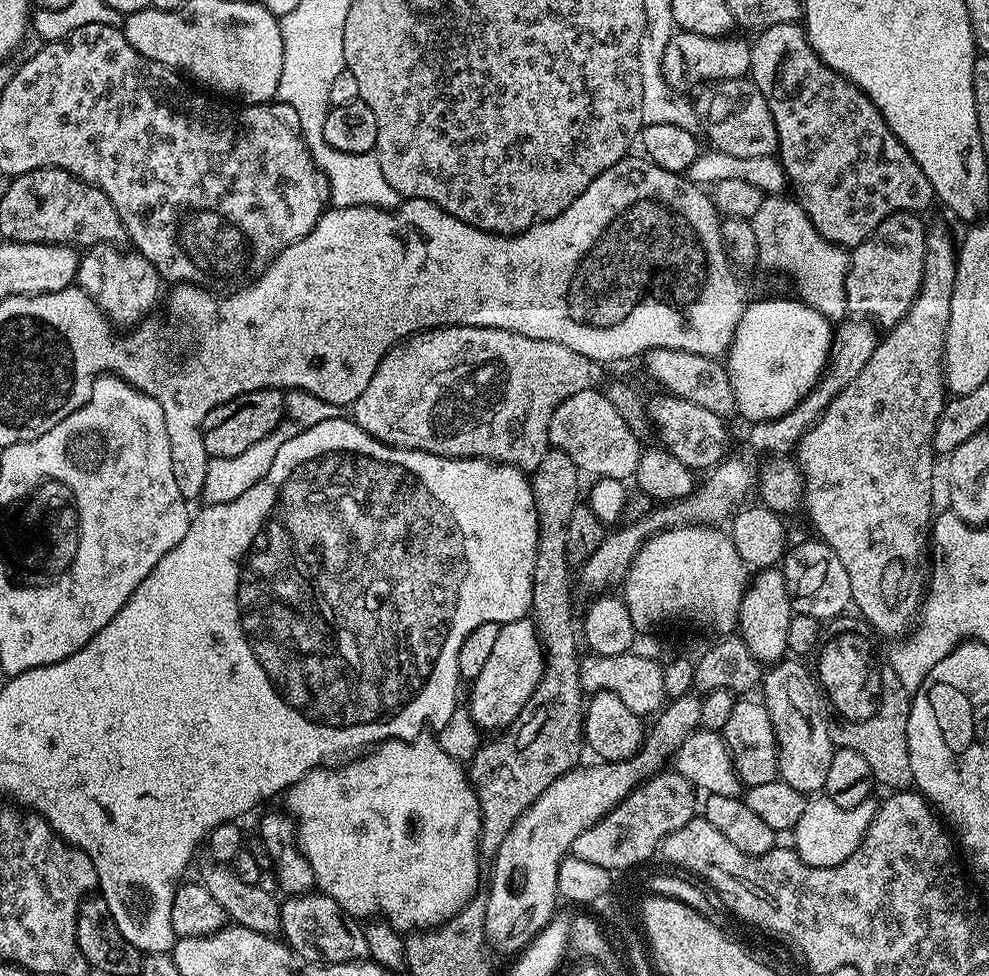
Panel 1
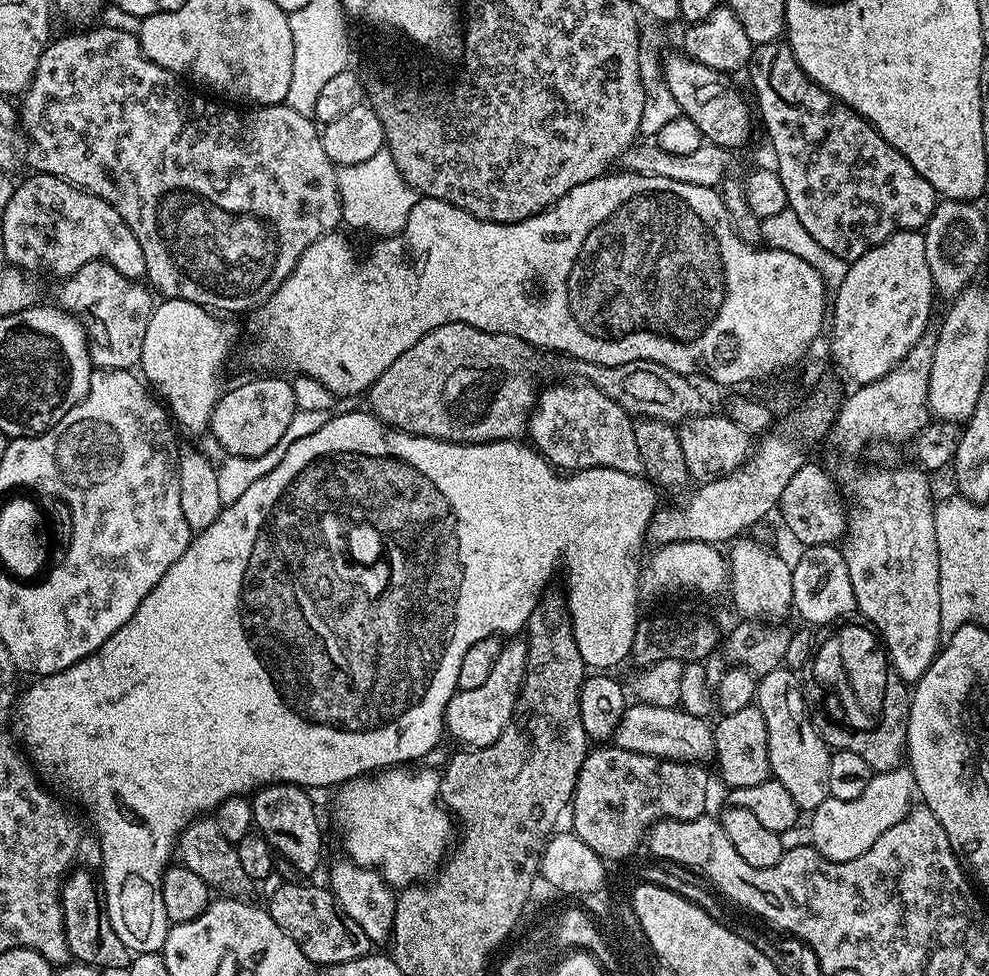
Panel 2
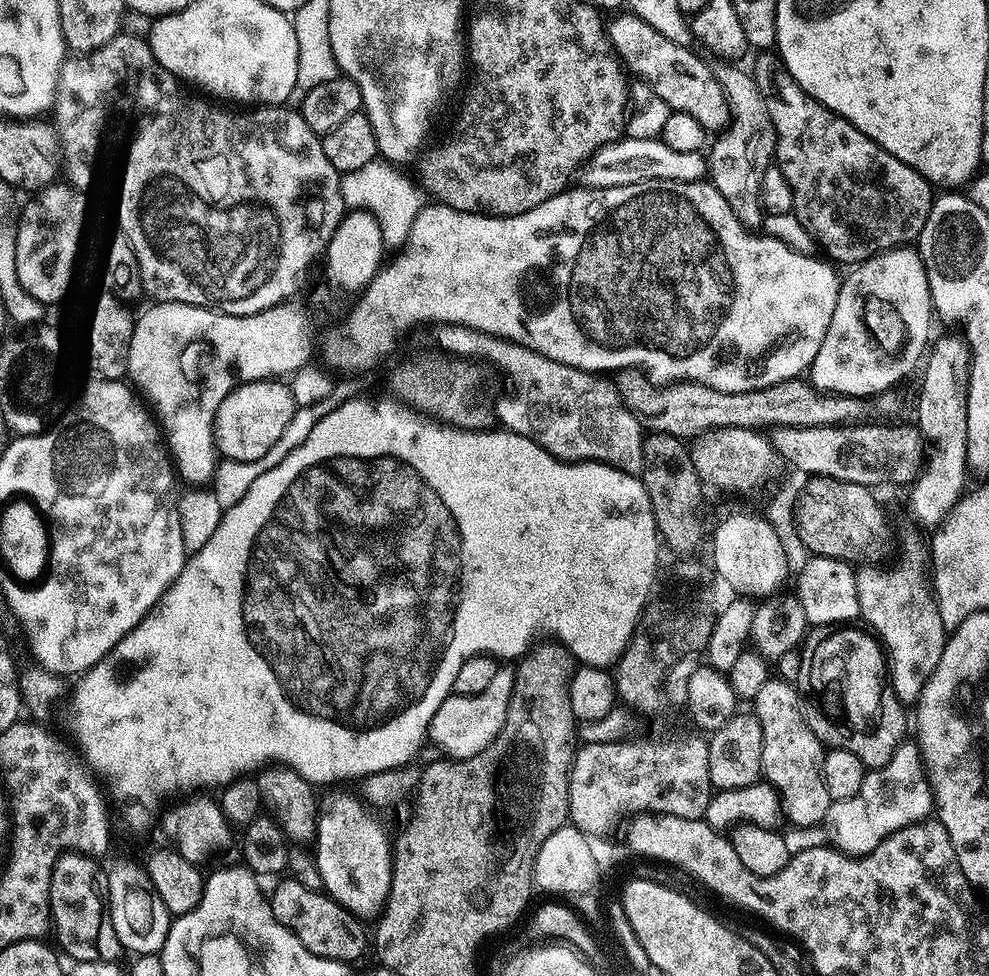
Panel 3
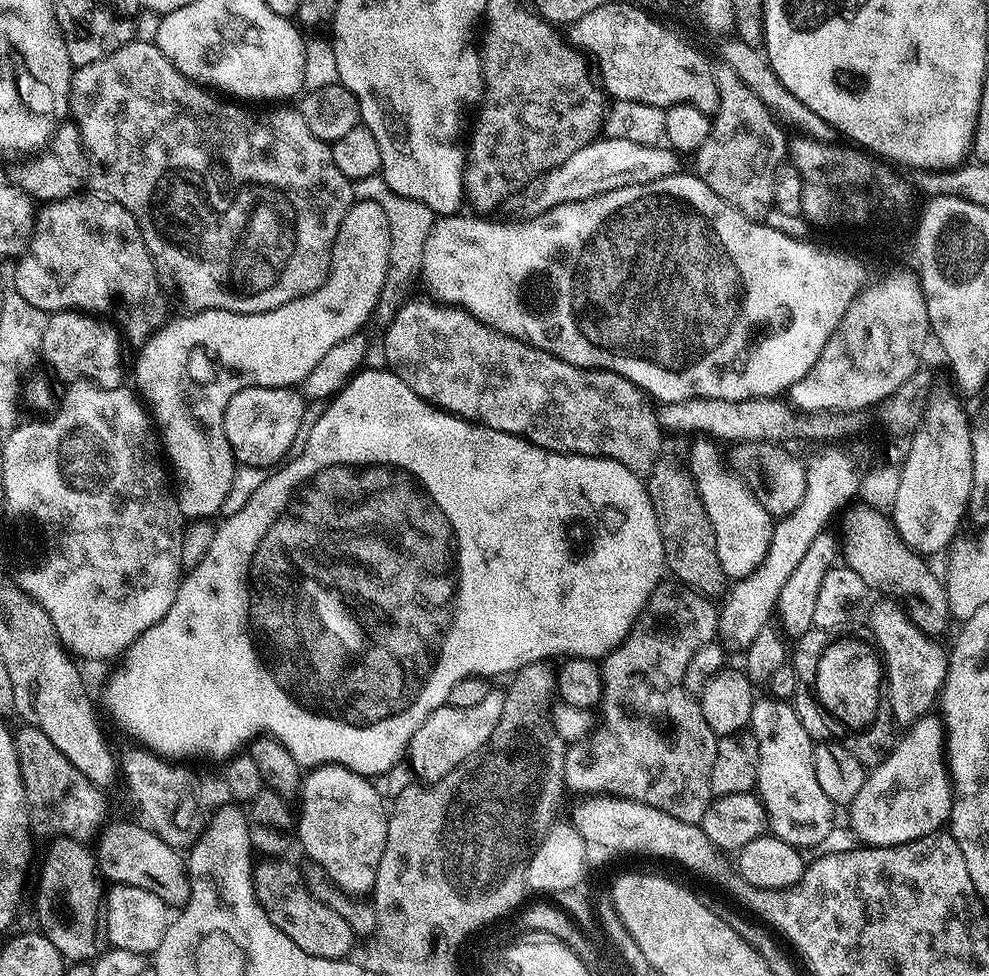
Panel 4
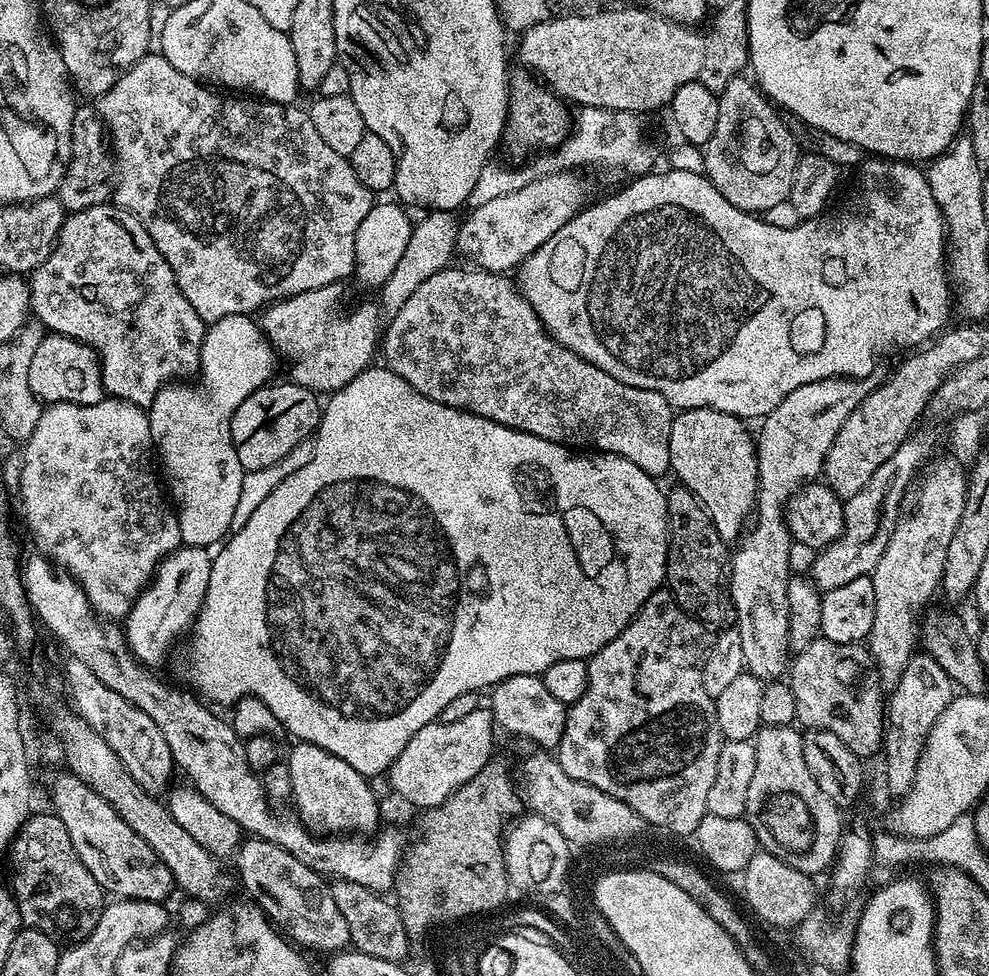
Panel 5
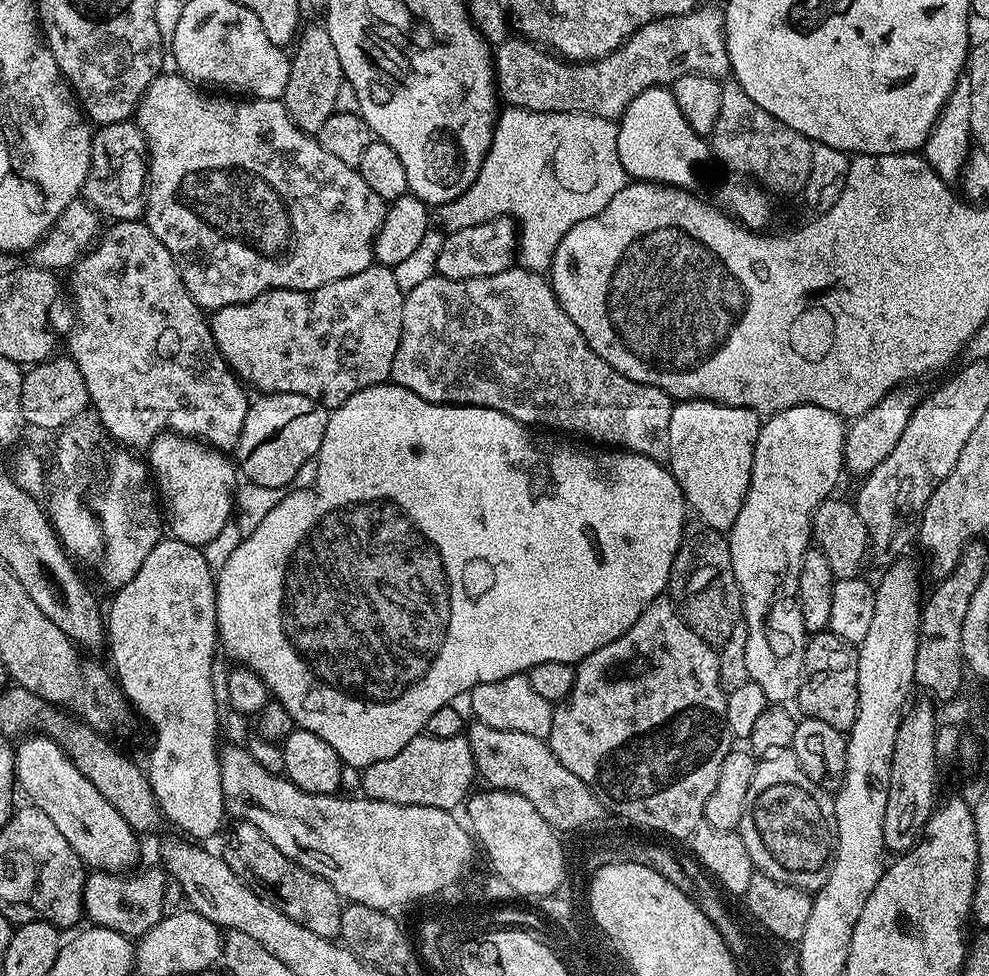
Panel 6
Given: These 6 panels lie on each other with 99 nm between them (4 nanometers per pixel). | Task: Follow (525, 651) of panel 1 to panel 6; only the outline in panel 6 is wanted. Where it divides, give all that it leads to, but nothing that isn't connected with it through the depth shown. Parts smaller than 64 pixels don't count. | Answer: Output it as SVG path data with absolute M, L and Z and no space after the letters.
M421 734L412 738L394 758L383 759L363 769L361 776L363 793L369 799L453 811L467 799L476 771L473 752L465 735L434 738Z

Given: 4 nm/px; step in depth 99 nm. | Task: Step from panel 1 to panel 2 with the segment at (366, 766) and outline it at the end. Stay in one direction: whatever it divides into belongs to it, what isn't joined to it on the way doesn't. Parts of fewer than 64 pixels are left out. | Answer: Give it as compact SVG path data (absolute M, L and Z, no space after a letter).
M391 766L375 774L347 780L335 789L336 828L340 831L341 842L344 843L343 855L362 868L379 872L385 882L396 890L403 890L431 877L441 867L453 843L454 820L448 809L440 803L440 776L428 768L420 768L417 772L412 768L415 767Z

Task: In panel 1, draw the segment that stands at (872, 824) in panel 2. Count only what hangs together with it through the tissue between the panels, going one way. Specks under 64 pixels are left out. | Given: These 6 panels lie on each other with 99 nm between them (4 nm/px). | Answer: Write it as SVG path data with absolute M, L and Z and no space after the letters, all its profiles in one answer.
M827 798L809 799L802 818L798 818L795 828L790 832L796 855L810 868L838 866L846 858L850 858L854 850L858 850L870 822L876 816L877 807L877 801L872 798L853 808L843 808L838 806L838 802Z

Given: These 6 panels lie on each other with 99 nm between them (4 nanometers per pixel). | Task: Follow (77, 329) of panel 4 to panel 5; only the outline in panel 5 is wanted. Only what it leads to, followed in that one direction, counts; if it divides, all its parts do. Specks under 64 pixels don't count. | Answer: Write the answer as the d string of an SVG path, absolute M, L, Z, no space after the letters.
M42 336L31 359L29 384L36 398L45 405L97 404L106 396L100 373L100 357L89 344L83 344L81 340L69 336Z

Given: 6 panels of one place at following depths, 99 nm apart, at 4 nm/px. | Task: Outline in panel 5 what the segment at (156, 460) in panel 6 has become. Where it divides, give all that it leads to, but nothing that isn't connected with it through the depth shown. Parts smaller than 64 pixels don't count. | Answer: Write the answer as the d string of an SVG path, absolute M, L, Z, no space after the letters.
M251 315L227 316L211 321L204 333L200 351L200 388L191 388L188 382L165 384L155 396L154 402L149 405L147 413L154 452L159 463L160 460L164 463L162 476L178 518L181 545L211 549L229 535L234 509L238 506L238 494L242 494L242 478L245 474L242 462L238 462L238 454L232 445L232 416L238 406L242 406L242 402L250 398L250 394L263 388L275 377L272 375L276 372L276 360L278 361L276 349Z

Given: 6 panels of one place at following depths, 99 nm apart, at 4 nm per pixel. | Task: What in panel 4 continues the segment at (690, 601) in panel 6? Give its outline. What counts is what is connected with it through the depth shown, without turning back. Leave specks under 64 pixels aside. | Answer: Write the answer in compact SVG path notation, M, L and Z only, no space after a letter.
M661 462L653 472L648 473L646 487L664 539L664 563L667 571L671 575L673 572L676 575L673 577L687 591L709 598L723 597L729 587L730 578L722 570L722 562L718 562L716 535L687 467L683 463Z

